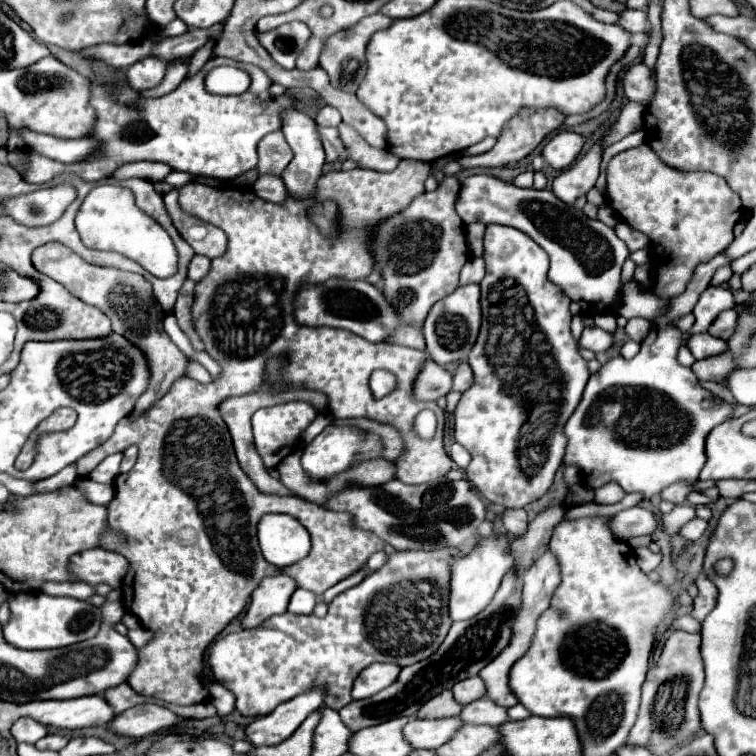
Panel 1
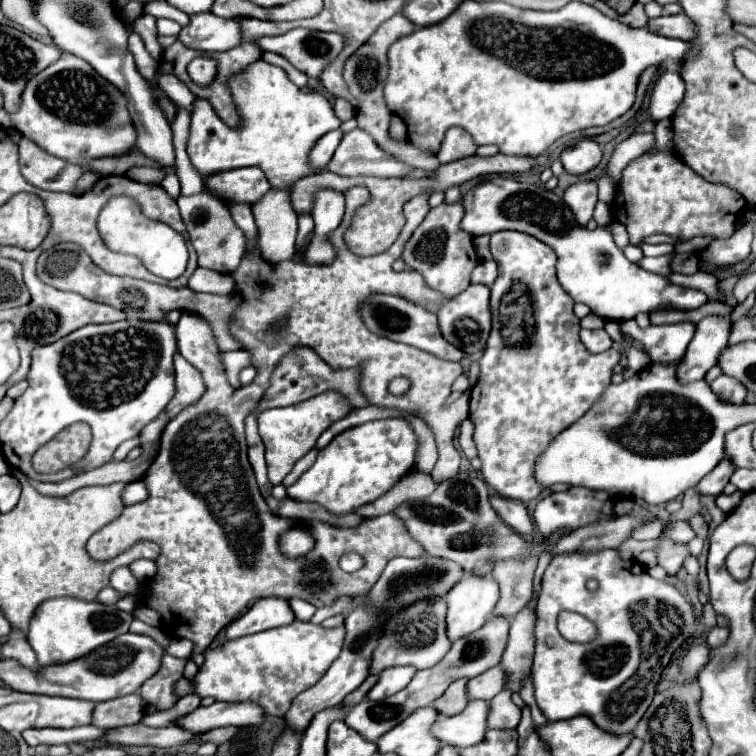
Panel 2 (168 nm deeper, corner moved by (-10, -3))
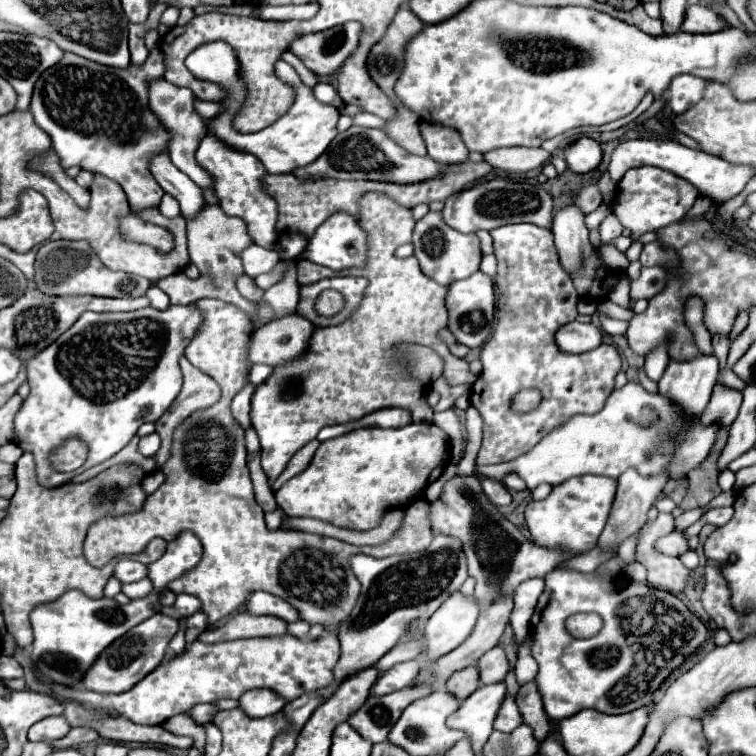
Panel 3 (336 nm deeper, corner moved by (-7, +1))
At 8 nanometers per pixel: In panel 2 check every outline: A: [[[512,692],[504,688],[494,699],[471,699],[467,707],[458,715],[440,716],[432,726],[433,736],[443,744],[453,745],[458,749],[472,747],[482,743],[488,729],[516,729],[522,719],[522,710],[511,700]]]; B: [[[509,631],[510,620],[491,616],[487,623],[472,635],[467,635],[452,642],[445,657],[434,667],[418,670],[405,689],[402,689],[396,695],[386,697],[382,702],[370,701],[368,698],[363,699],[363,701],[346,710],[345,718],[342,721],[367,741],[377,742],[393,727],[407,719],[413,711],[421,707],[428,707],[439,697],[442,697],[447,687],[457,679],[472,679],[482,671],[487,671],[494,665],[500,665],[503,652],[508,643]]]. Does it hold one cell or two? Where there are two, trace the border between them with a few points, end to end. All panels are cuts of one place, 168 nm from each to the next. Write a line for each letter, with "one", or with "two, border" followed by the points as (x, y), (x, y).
A: two, border (490, 701), (489, 713), (486, 719), (486, 726), (488, 728)
B: one

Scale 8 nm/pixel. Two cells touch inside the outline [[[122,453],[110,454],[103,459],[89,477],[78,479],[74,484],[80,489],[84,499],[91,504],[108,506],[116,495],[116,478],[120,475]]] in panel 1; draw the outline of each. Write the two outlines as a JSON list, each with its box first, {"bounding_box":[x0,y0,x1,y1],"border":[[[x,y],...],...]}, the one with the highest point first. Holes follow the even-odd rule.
[{"bounding_box":[88,453,123,485],"border":[[[122,453],[110,454],[89,473],[88,480],[99,484],[115,485],[116,478],[121,474],[120,463],[123,458]]]},{"bounding_box":[74,477,116,506],"border":[[[88,477],[79,478],[74,485],[80,489],[84,499],[91,504],[108,506],[116,495],[115,485],[92,482],[92,480],[88,480]]]}]

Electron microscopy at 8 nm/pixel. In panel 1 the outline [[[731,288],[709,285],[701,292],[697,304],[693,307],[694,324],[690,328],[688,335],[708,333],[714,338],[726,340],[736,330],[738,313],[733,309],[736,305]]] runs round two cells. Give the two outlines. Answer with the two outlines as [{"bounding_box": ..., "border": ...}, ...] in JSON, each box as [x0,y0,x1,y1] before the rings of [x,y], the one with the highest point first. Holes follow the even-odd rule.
[{"bounding_box":[688,285,736,335],"border":[[[709,285],[701,292],[693,307],[694,324],[688,335],[708,333],[709,326],[720,312],[733,309],[736,305],[731,288]]]},{"bounding_box":[708,309,738,341],"border":[[[734,309],[723,310],[709,326],[708,334],[727,341],[736,330],[737,317],[738,313]]]}]

